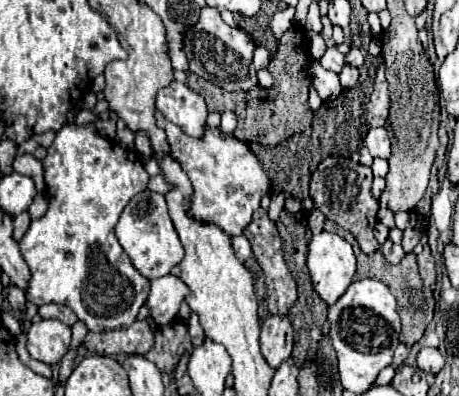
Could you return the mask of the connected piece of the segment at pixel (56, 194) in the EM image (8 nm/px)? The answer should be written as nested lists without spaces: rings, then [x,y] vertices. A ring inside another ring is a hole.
[[[65,124],[57,134],[55,134],[55,140],[53,144],[47,148],[47,156],[43,160],[43,170],[45,170],[45,184],[47,184],[47,200],[49,200],[49,210],[43,218],[37,218],[37,220],[31,220],[31,226],[29,230],[25,232],[25,236],[21,238],[19,242],[19,250],[25,258],[25,262],[29,264],[31,268],[31,282],[29,282],[29,290],[27,290],[27,298],[35,304],[35,306],[43,306],[43,304],[65,304],[69,306],[77,318],[91,330],[91,332],[105,332],[105,330],[115,330],[115,328],[127,328],[135,322],[137,318],[137,312],[139,308],[145,304],[147,296],[149,296],[149,280],[143,278],[131,264],[129,256],[125,254],[125,250],[121,248],[117,236],[115,236],[115,224],[125,208],[125,204],[129,204],[129,200],[137,194],[137,192],[143,192],[147,188],[147,182],[149,182],[149,174],[145,172],[143,164],[141,164],[141,156],[135,152],[135,150],[129,150],[129,148],[123,148],[119,146],[117,142],[101,136],[97,132],[97,128],[93,124]],[[115,278],[121,278],[123,284],[117,288],[115,286]]]

